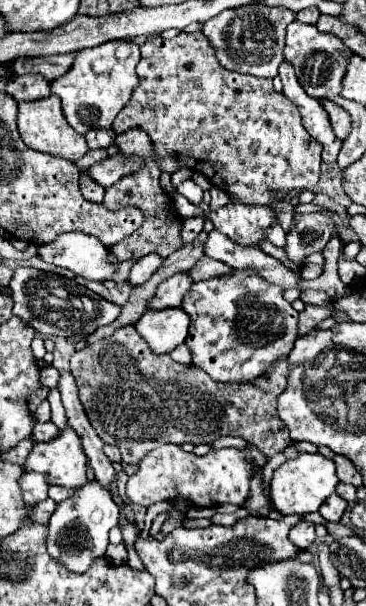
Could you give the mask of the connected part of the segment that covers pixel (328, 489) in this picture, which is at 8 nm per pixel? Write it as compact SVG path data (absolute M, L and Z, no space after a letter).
M301 452L297 458L287 460L273 472L271 480L271 504L279 514L299 514L305 516L309 512L317 512L327 496L335 492L339 478L335 474L335 462L321 454L305 454Z

